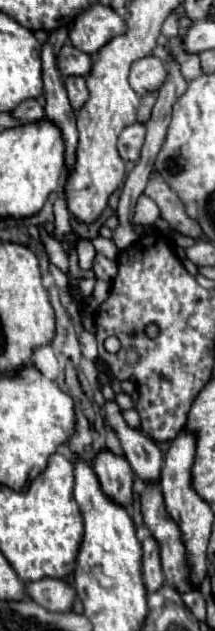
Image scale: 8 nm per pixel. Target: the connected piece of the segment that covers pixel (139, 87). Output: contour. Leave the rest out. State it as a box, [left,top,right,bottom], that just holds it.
[129,57,167,95]

